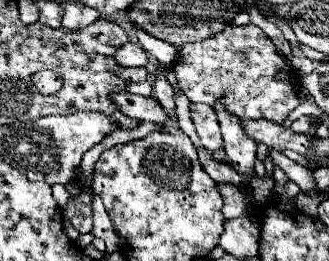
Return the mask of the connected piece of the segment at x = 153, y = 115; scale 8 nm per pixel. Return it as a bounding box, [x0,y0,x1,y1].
[111,91,169,125]

